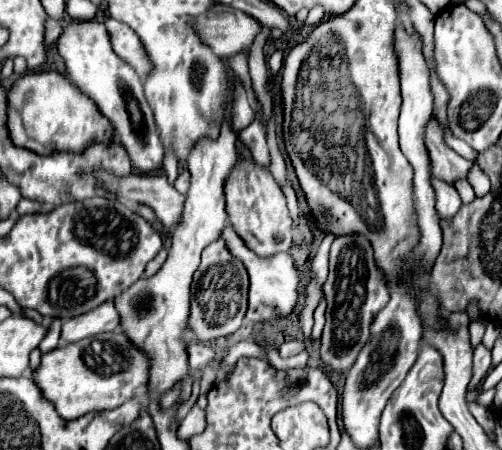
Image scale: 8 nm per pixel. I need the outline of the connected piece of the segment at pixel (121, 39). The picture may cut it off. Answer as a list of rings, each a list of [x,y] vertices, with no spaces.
[[[106,18],[104,24],[106,24],[110,44],[116,50],[116,54],[120,58],[124,58],[126,62],[130,62],[134,66],[134,70],[138,72],[138,76],[144,76],[150,68],[150,60],[148,60],[144,48],[140,46],[136,32],[132,28],[120,24],[118,20],[112,20],[112,18]]]

